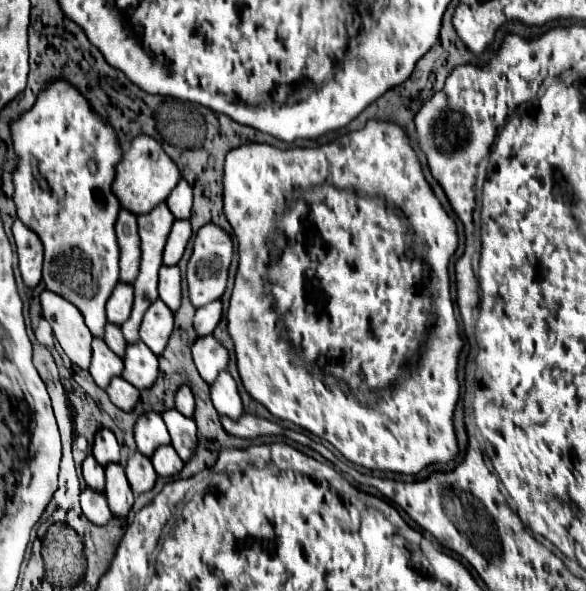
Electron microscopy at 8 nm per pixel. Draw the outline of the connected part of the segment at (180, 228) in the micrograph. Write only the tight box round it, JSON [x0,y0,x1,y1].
[162,221,192,265]

